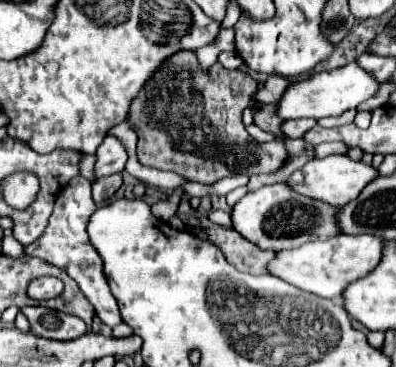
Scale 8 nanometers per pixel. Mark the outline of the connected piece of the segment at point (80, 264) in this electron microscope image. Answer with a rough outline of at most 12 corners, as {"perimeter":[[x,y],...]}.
{"perimeter":[[74,177],[24,253],[78,283],[106,325],[122,323],[88,241],[92,181]]}

